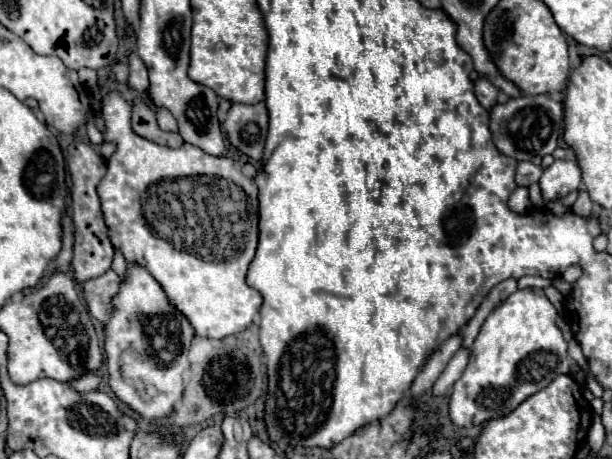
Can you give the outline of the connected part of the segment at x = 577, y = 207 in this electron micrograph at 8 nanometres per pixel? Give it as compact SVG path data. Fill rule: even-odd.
M580 186L580 196L574 202L574 210L572 212L578 214L578 216L582 216L582 218L588 218L592 214L592 200L590 200L588 192L584 190L584 186Z

